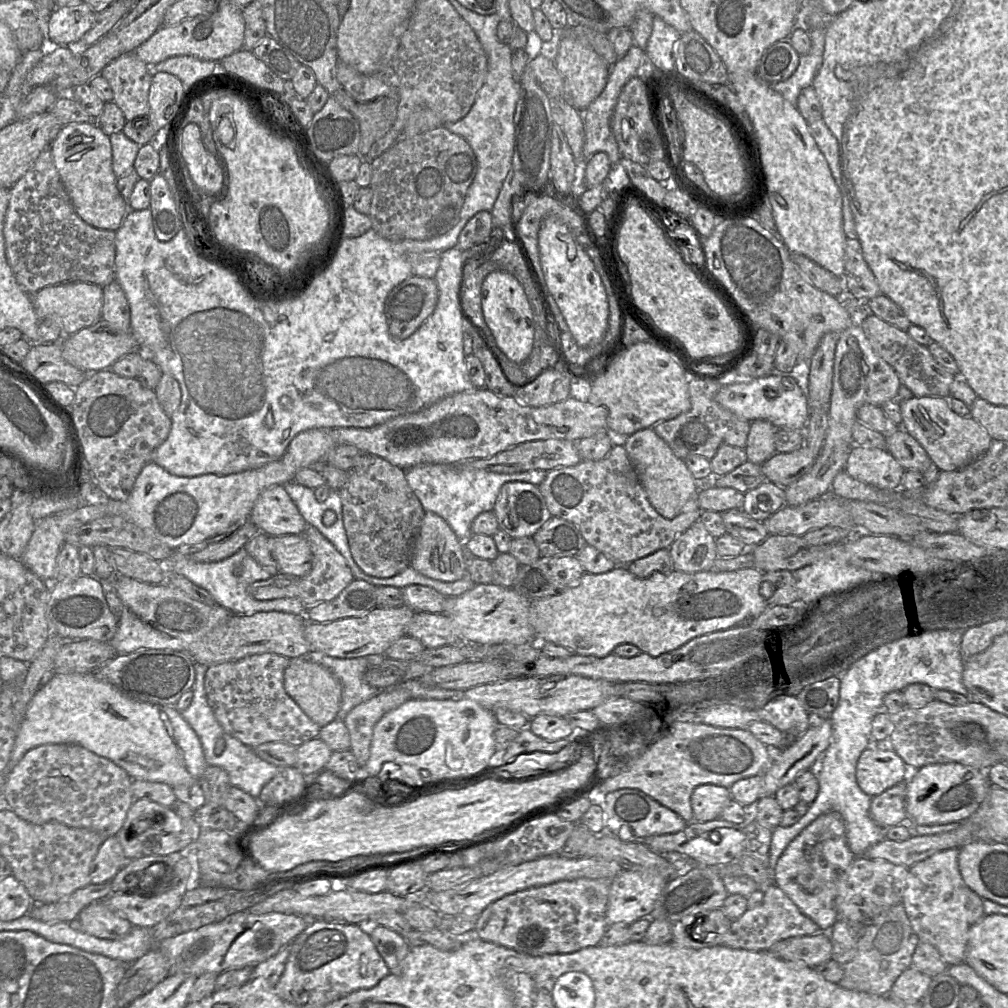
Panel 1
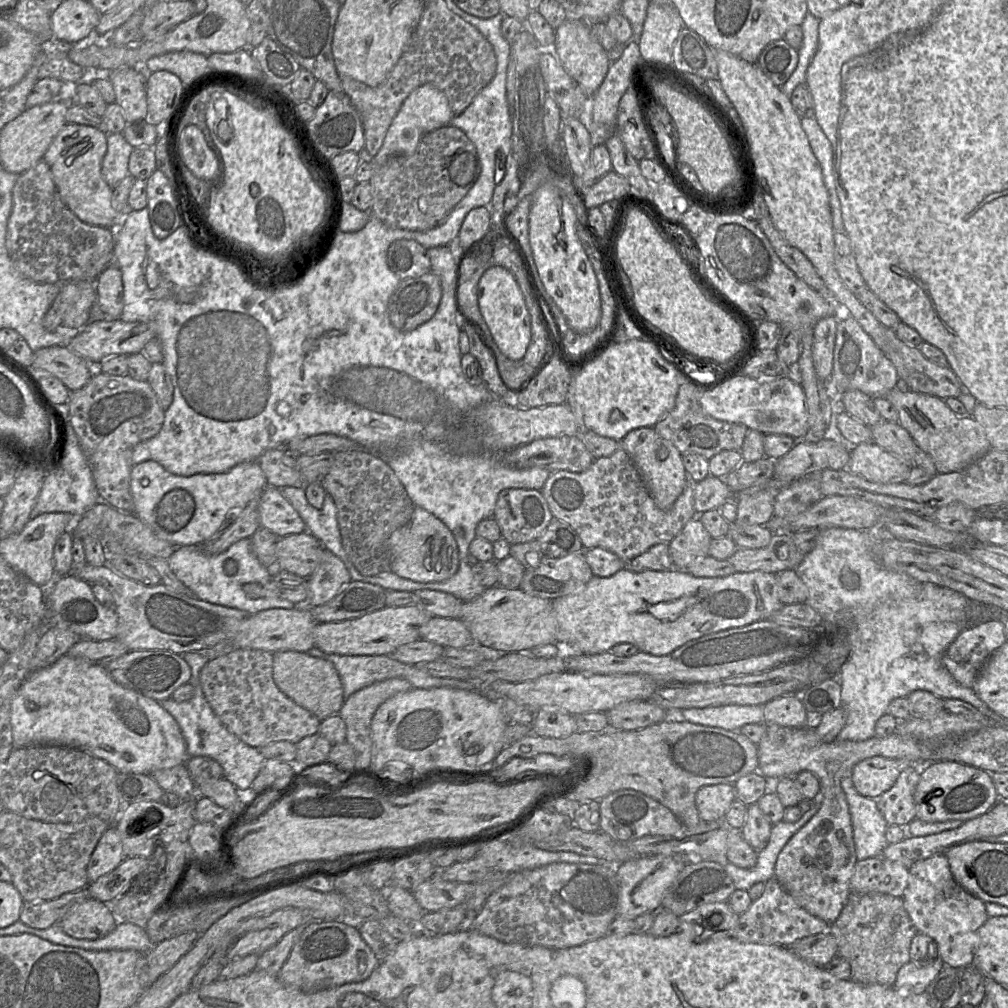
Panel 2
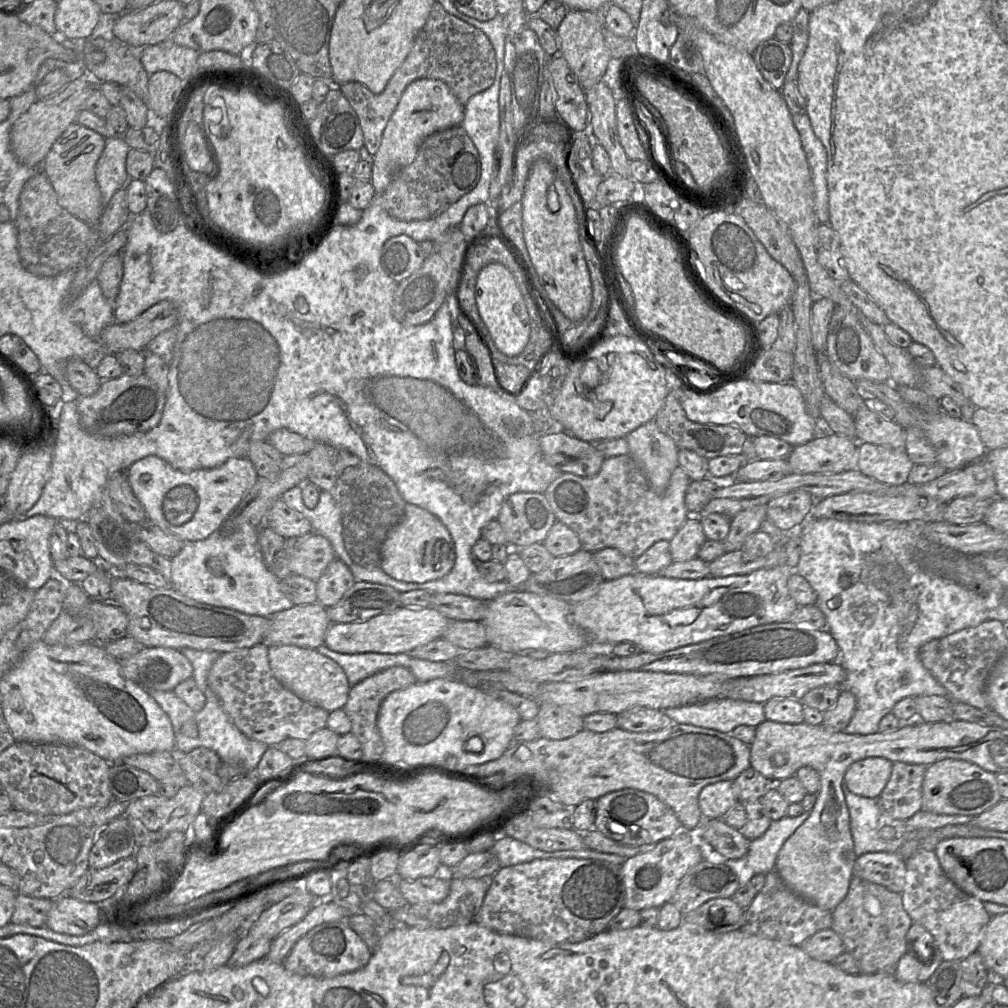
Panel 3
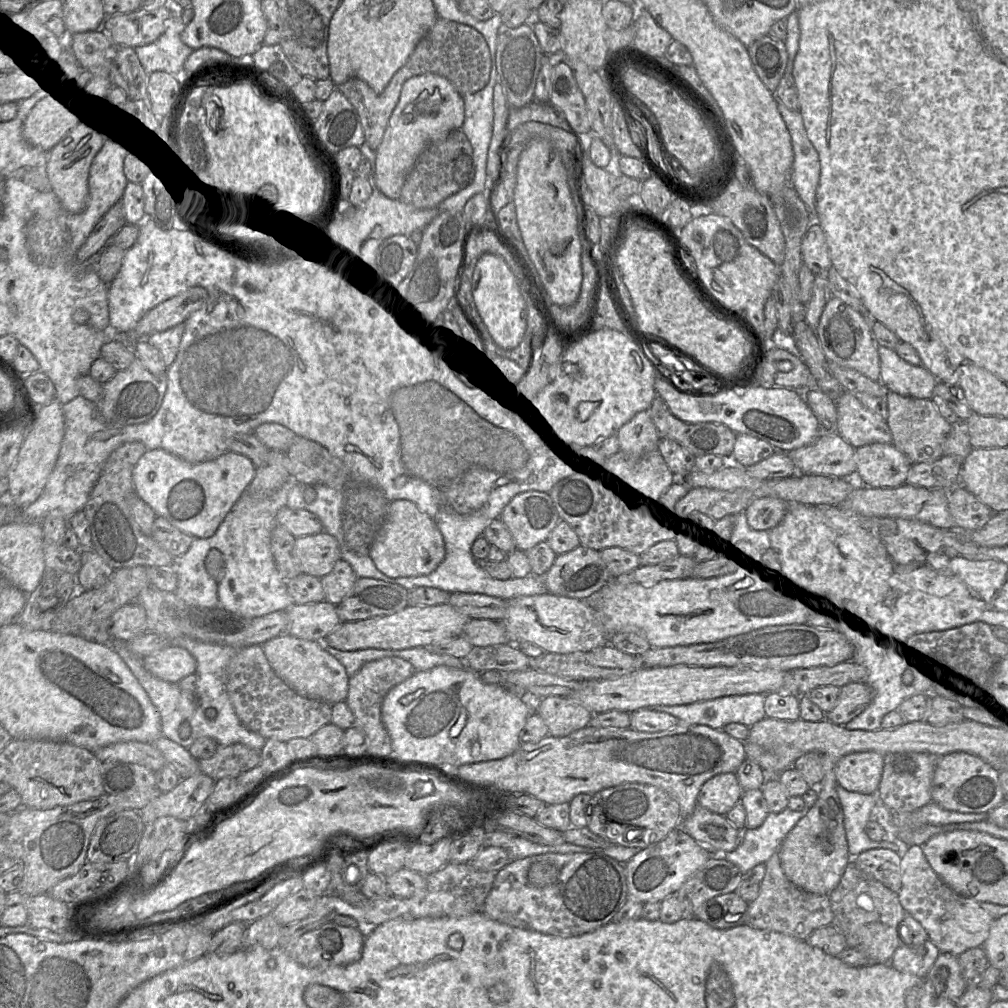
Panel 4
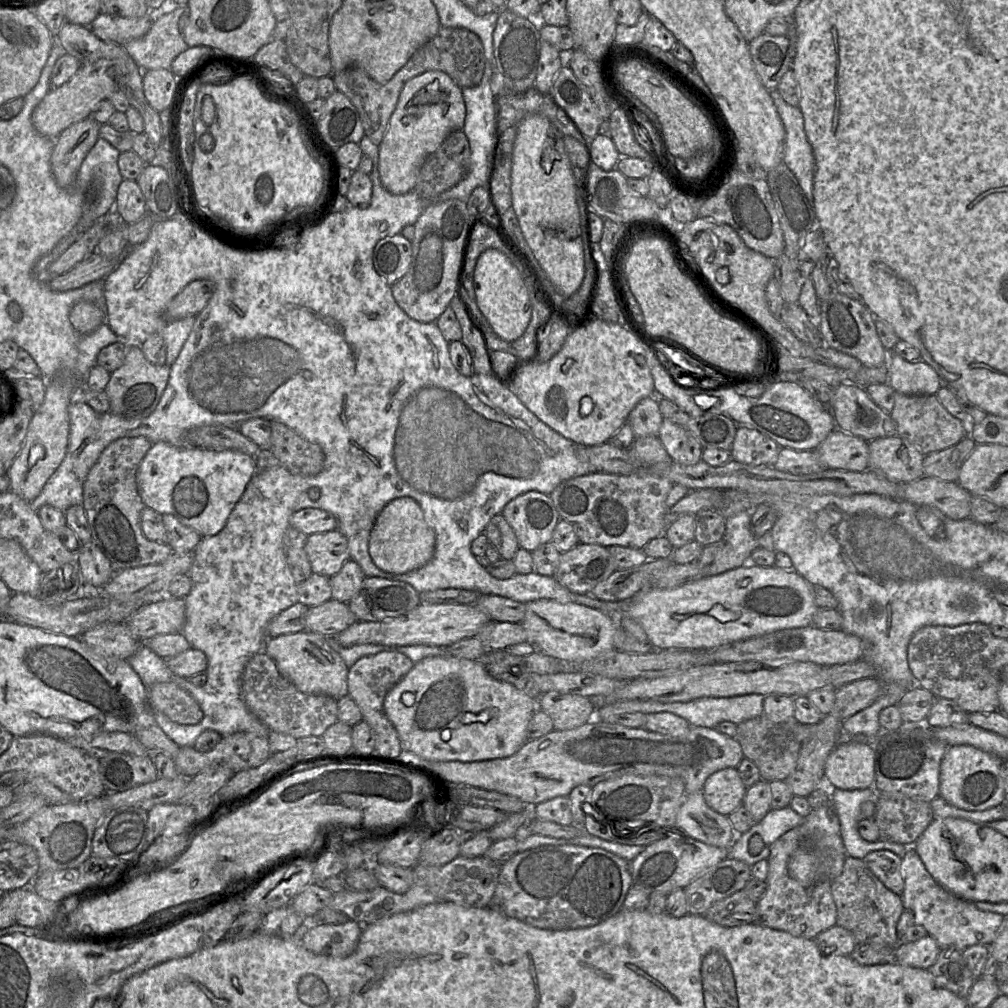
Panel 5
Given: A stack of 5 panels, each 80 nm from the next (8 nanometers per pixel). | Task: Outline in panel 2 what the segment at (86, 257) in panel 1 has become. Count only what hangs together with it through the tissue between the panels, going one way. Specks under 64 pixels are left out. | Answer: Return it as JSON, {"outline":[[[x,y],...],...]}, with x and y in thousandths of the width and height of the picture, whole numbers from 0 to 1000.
{"outline":[[[42,158],[19,174],[12,190],[13,204],[8,218],[6,244],[16,268],[37,281],[74,279],[102,254],[112,252],[115,227],[91,224],[80,219],[63,200],[49,164]]]}

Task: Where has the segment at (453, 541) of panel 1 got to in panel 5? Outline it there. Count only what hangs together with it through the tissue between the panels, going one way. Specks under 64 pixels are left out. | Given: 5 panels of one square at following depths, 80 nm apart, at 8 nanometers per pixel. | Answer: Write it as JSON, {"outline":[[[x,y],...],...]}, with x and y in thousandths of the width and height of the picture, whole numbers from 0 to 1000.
{"outline":[[[406,493],[386,498],[376,509],[367,529],[365,549],[374,563],[401,569],[424,560],[432,548],[432,528],[423,519],[415,499]]]}

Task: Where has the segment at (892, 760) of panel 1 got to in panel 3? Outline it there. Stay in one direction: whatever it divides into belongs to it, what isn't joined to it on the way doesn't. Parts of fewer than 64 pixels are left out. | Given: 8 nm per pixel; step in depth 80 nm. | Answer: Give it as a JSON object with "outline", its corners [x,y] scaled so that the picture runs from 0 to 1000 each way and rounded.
{"outline":[[[861,751],[845,757],[836,776],[849,789],[871,793],[884,770],[885,760],[886,756],[876,751]]]}

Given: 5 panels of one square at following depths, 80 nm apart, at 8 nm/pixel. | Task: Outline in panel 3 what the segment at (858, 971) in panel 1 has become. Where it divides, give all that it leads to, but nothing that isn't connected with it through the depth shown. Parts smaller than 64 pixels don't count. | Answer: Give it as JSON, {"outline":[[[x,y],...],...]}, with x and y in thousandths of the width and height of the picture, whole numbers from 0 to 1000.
{"outline":[[[846,869],[839,890],[825,905],[824,922],[834,931],[853,961],[852,966],[888,966],[893,950],[900,945],[899,928],[907,916],[898,904],[893,886]]]}

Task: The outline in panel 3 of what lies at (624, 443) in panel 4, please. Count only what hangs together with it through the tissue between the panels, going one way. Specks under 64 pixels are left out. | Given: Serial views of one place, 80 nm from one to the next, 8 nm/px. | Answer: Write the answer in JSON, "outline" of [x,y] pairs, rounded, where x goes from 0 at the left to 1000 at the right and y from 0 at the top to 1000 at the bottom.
{"outline":[[[650,417],[636,422],[620,436],[624,450],[633,458],[644,482],[651,490],[657,491],[669,465],[674,462],[674,444],[655,427]]]}

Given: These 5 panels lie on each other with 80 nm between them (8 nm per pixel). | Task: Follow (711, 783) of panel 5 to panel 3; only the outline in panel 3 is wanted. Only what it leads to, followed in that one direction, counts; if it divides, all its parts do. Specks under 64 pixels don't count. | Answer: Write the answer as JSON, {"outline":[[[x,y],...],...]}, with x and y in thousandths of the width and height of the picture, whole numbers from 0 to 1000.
{"outline":[[[716,774],[696,782],[692,798],[697,813],[717,813],[731,796],[732,789],[729,774]]]}

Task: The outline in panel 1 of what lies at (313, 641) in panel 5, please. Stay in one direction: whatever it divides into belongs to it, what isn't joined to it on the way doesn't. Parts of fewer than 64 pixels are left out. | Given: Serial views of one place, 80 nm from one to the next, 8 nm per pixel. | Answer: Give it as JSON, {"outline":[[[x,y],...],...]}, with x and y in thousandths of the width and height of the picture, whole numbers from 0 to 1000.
{"outline":[[[302,652],[287,653],[282,666],[282,684],[300,705],[317,721],[333,713],[339,695],[339,680],[322,662]]]}

